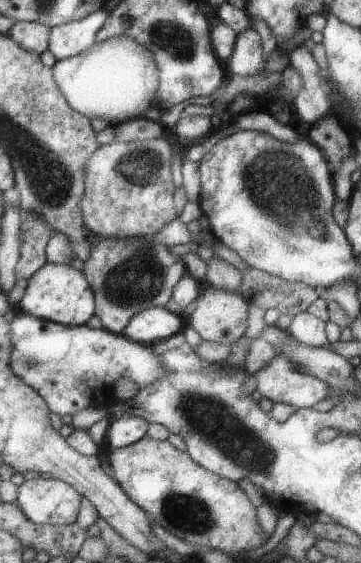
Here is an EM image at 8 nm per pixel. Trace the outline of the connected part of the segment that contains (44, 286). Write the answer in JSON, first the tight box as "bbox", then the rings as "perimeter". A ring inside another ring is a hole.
{"bbox":[19,264,96,326],"perimeter":[[[45,264],[29,283],[24,298],[19,303],[27,314],[68,326],[82,326],[96,315],[96,295],[84,270],[68,264]]]}

